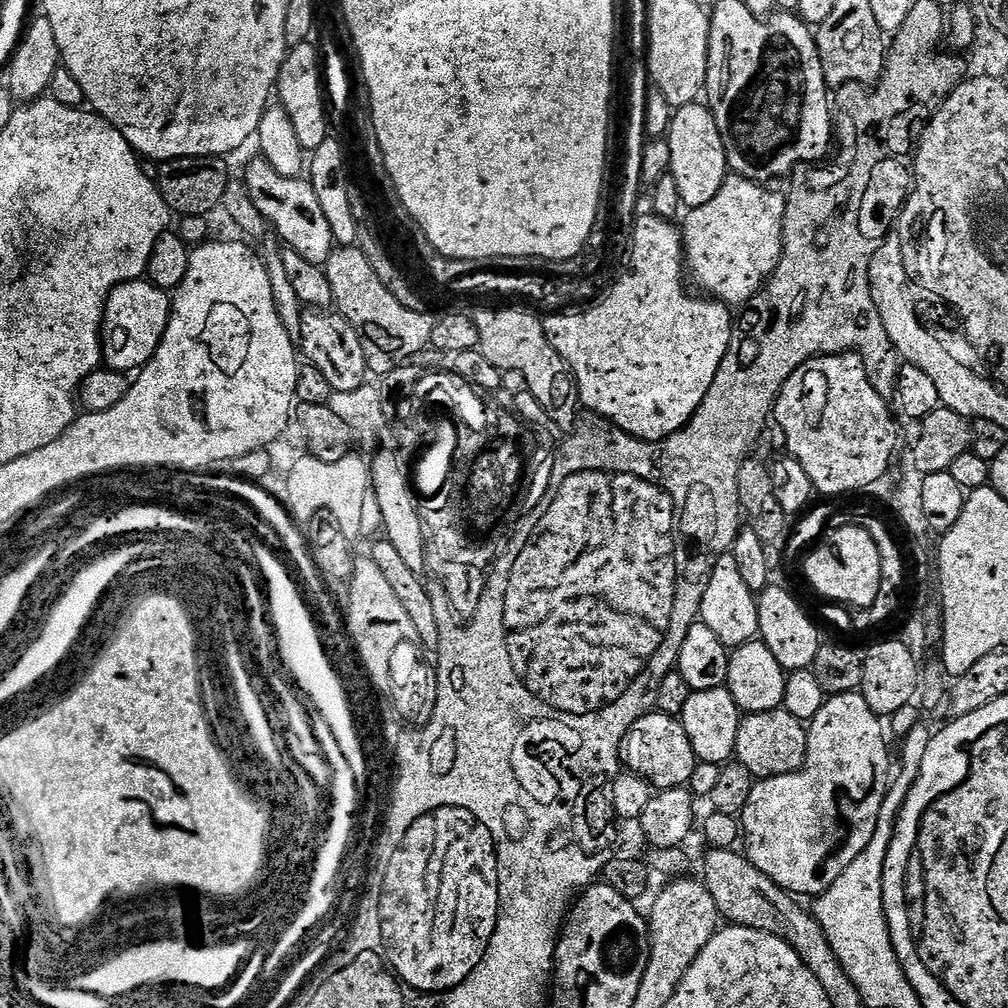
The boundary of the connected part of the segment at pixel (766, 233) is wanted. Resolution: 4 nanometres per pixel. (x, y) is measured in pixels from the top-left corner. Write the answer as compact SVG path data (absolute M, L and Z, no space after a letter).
M725 187L710 202L691 209L684 220L684 232L682 228L687 271L688 268L692 271L693 278L712 295L709 297L725 305L743 305L764 287L772 274L774 249L778 244L777 237L772 237L778 224L772 221L772 212L756 189L759 187L740 187L744 188Z

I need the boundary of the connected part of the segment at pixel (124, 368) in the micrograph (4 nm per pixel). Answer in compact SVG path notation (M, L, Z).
M136 283L119 284L114 291L108 293L108 298L105 300L102 309L102 319L98 324L100 352L104 355L103 367L113 372L122 372L125 374L135 373L151 360L154 353L156 353L157 344L160 343L162 335L162 312L160 316L161 293L151 283Z

